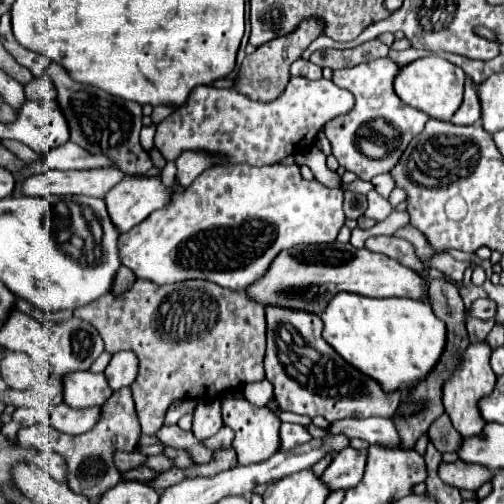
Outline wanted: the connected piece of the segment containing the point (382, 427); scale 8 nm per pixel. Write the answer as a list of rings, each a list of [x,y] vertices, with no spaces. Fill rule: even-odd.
[[[346,418],[336,420],[328,426],[328,432],[332,434],[348,434],[348,438],[362,438],[370,444],[382,444],[382,446],[396,446],[400,442],[398,432],[390,418]]]

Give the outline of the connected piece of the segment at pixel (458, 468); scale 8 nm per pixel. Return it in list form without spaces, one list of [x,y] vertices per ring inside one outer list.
[[[462,460],[440,462],[438,474],[442,482],[456,486],[456,488],[466,488],[466,490],[476,490],[480,484],[492,478],[488,468],[478,466],[478,464],[466,464]]]

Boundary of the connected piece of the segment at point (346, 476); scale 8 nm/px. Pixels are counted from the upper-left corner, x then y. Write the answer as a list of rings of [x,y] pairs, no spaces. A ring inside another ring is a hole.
[[[344,448],[332,464],[324,470],[322,480],[330,486],[330,490],[348,490],[356,486],[362,476],[364,476],[364,466],[366,466],[368,452],[366,450],[354,450],[354,448]]]

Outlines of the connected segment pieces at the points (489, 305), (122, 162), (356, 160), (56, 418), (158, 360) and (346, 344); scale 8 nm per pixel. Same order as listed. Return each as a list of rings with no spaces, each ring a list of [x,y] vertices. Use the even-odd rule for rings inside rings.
[[[476,300],[472,302],[470,310],[468,310],[468,316],[474,316],[474,318],[480,318],[480,320],[490,320],[494,318],[496,314],[496,304],[492,300]]]
[[[50,64],[46,74],[52,78],[58,90],[58,104],[70,126],[70,140],[82,146],[88,152],[102,152],[124,172],[124,174],[144,174],[152,168],[152,160],[148,152],[140,146],[140,128],[142,128],[142,106],[138,102],[128,102],[124,98],[116,98],[104,90],[96,90],[94,86],[78,84],[72,76],[62,70],[60,64]]]
[[[388,56],[356,64],[352,68],[334,70],[332,82],[340,88],[350,90],[356,96],[356,106],[346,116],[338,116],[338,118],[332,118],[330,122],[326,122],[324,132],[326,132],[326,136],[332,144],[332,154],[336,156],[340,166],[354,172],[362,180],[372,180],[376,174],[388,172],[398,162],[398,158],[404,152],[404,148],[408,146],[408,142],[424,130],[424,124],[428,120],[428,116],[424,112],[420,112],[416,108],[410,108],[408,104],[404,104],[396,96],[394,78],[396,78],[398,72],[400,72],[400,66]],[[368,128],[372,128],[374,132],[384,132],[388,136],[388,142],[392,142],[392,150],[386,152],[384,158],[370,158],[360,150],[358,136],[368,138],[370,136]]]
[[[66,404],[50,408],[50,424],[66,434],[82,434],[90,430],[98,418],[100,414],[78,414],[78,410],[72,410]]]
[[[140,278],[140,280],[134,282],[134,286],[126,294],[122,294],[122,296],[114,296],[114,294],[102,296],[102,298],[98,298],[92,304],[74,310],[74,316],[90,322],[100,332],[100,336],[102,336],[102,340],[106,344],[106,350],[110,354],[116,354],[120,350],[132,350],[138,356],[138,360],[140,360],[140,372],[138,372],[138,378],[132,384],[132,396],[134,396],[134,402],[136,402],[136,412],[138,412],[138,420],[140,420],[140,426],[142,426],[142,432],[144,434],[154,434],[154,432],[158,432],[162,428],[166,408],[174,400],[184,400],[184,398],[188,398],[188,400],[220,398],[220,396],[224,396],[228,392],[236,392],[236,390],[244,388],[242,384],[252,384],[252,382],[264,380],[264,366],[262,366],[264,350],[266,350],[266,320],[264,320],[264,308],[258,302],[254,302],[252,298],[248,298],[246,290],[244,292],[234,292],[234,290],[216,286],[214,282],[208,282],[208,280],[188,280],[188,282],[176,282],[172,286],[156,286],[154,282],[148,282],[148,280],[142,280]]]
[[[336,294],[332,302],[324,308],[324,314],[320,314],[324,322],[322,338],[354,368],[360,372],[372,376],[382,384],[384,390],[402,390],[406,392],[412,388],[418,380],[422,380],[438,362],[444,342],[446,342],[446,326],[442,320],[438,320],[432,312],[432,306],[428,302],[410,300],[410,298],[368,298],[360,294]]]

